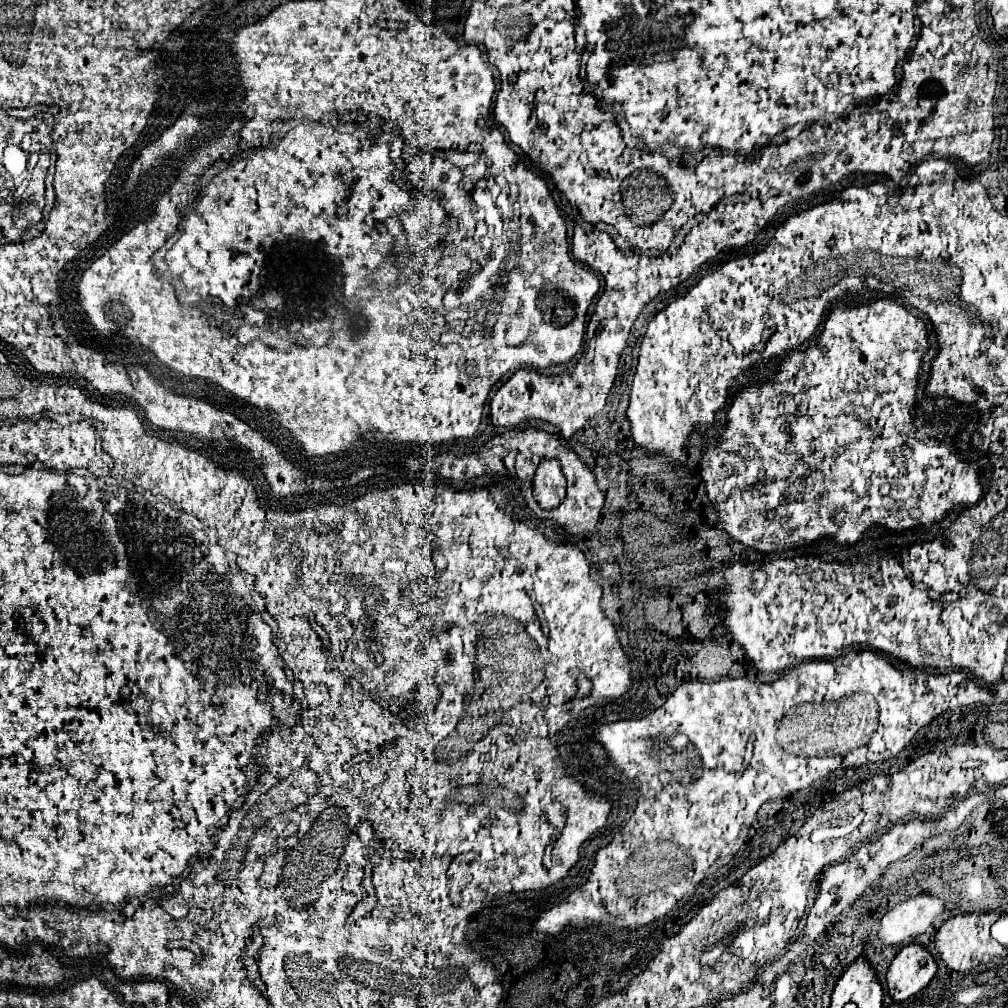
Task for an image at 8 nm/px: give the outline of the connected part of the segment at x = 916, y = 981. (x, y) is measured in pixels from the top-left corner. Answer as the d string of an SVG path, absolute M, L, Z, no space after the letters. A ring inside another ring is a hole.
M918 942L904 946L892 960L886 974L888 992L892 1000L902 1002L918 994L922 988L928 986L936 970L938 970L938 964L926 946Z

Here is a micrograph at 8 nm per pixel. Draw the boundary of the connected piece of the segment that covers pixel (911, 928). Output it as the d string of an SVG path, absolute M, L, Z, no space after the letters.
M930 894L904 900L882 916L878 940L884 944L900 944L902 940L912 942L924 934L942 912L944 900Z

